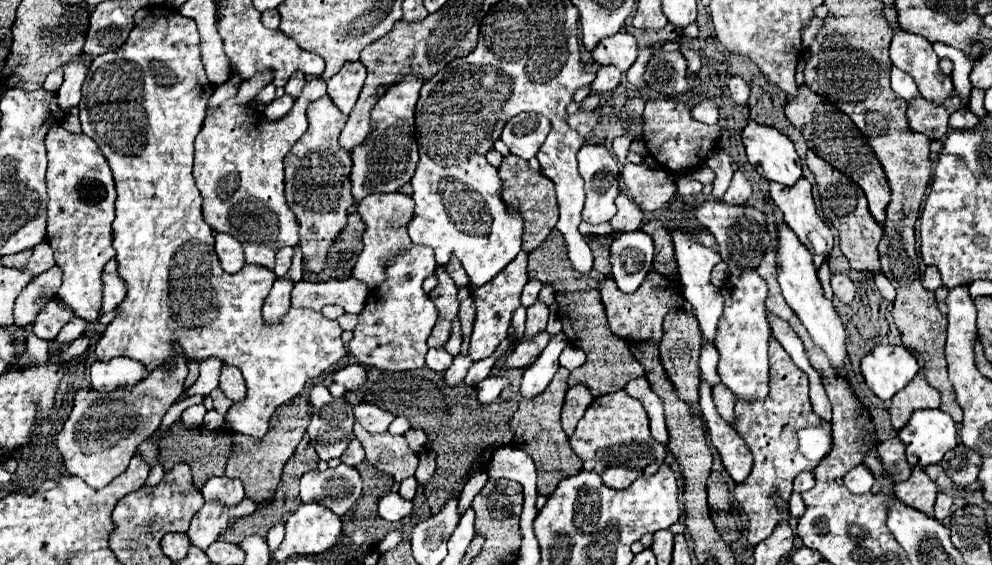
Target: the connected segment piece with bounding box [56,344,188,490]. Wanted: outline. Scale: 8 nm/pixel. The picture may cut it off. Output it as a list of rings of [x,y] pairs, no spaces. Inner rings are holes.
[[[174,344],[174,352],[176,354],[172,360],[156,368],[130,392],[116,390],[110,394],[100,394],[94,390],[80,390],[76,394],[72,414],[56,436],[56,444],[64,456],[68,474],[82,478],[90,488],[98,490],[128,468],[138,444],[156,432],[162,416],[184,390],[188,358],[184,358],[184,352],[180,352],[180,344]]]

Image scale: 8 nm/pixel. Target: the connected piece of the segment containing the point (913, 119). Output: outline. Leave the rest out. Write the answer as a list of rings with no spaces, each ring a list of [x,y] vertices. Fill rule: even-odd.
[[[954,92],[944,104],[936,106],[922,96],[908,104],[908,122],[916,132],[924,132],[930,140],[942,140],[948,132],[948,118],[962,106],[958,94]]]

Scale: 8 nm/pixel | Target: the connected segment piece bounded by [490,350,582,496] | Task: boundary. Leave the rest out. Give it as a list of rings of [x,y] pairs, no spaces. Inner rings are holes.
[[[512,350],[504,352],[494,368],[490,370],[490,376],[494,378],[506,378],[510,380],[508,388],[504,388],[504,392],[500,394],[500,400],[516,400],[518,402],[518,410],[512,414],[510,422],[508,422],[508,428],[516,434],[516,446],[520,450],[524,450],[526,454],[532,456],[534,464],[536,464],[536,470],[538,470],[538,492],[548,496],[552,494],[552,488],[558,486],[558,482],[566,476],[572,476],[572,474],[578,474],[582,470],[582,464],[580,464],[580,458],[572,452],[570,448],[570,442],[568,442],[568,436],[564,434],[562,426],[560,426],[560,410],[562,410],[562,404],[564,404],[564,394],[568,390],[568,370],[566,368],[558,368],[556,376],[552,378],[552,382],[548,384],[548,388],[540,394],[540,396],[534,396],[532,400],[524,400],[520,396],[520,380],[522,380],[522,368],[510,368],[510,370],[504,370],[502,364],[504,360],[508,358],[508,354],[512,354]]]

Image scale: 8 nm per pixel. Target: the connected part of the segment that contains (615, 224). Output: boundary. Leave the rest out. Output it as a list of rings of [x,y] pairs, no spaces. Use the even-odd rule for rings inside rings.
[[[620,194],[616,198],[616,216],[610,220],[610,226],[616,230],[616,234],[622,232],[634,232],[642,226],[642,210],[632,204],[632,200],[626,194]]]

